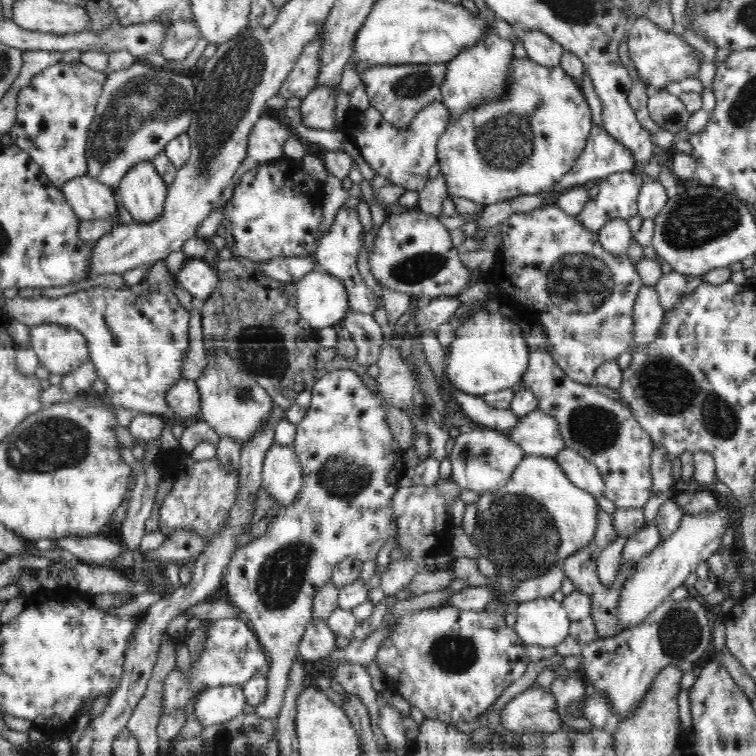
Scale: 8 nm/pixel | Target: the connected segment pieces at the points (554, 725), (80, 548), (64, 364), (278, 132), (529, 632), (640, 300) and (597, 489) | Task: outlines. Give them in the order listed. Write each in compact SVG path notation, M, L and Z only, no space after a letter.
M530 687L500 709L500 724L513 733L552 734L560 730L560 720L551 687Z
M68 536L56 539L57 548L67 550L82 561L91 565L114 567L114 560L124 552L122 543L113 542L108 538L96 536Z
M56 324L30 328L30 343L39 365L52 374L65 375L91 359L86 338L75 329Z
M263 116L258 120L254 131L248 136L248 148L246 148L246 158L242 165L238 167L231 183L225 188L220 197L219 203L230 202L234 188L243 174L258 165L264 165L284 156L284 142L292 137L292 131L287 126L282 126L278 120Z
M552 597L520 603L515 631L526 646L556 647L569 635L571 620L563 604Z
M643 285L638 292L633 308L634 349L654 343L661 334L665 314L654 286Z
M568 447L552 458L576 486L587 490L595 497L604 495L604 479L590 460Z

